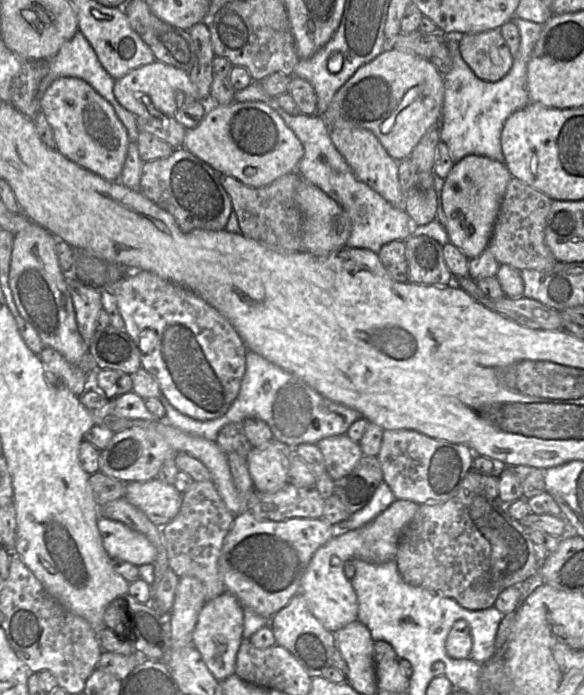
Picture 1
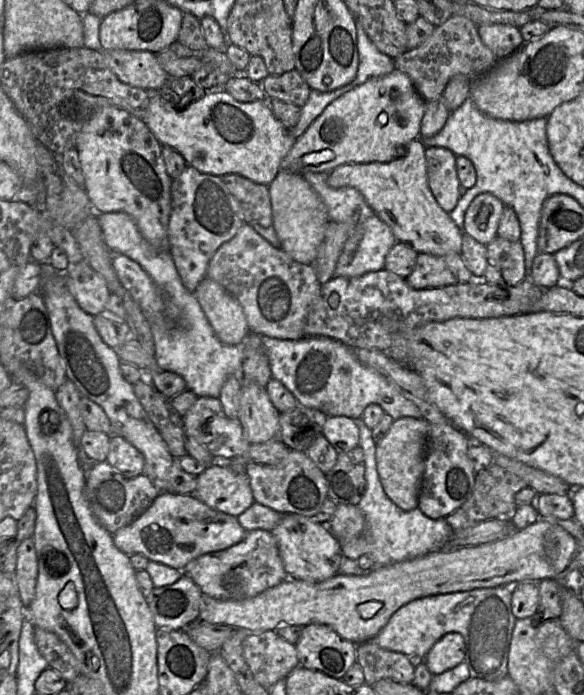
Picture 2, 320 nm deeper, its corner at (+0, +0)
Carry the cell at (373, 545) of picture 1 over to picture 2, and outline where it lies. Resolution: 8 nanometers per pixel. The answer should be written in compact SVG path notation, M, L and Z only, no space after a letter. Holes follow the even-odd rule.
M296 513L286 514L271 530L287 576L307 582L325 581L336 574L342 557L341 544L328 529L310 517Z

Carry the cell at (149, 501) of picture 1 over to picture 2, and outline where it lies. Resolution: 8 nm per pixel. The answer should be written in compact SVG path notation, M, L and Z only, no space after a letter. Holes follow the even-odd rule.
M217 460L197 475L193 496L210 508L235 517L255 503L245 471L236 471Z

